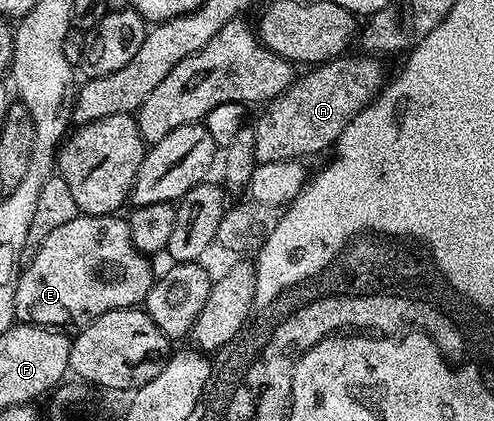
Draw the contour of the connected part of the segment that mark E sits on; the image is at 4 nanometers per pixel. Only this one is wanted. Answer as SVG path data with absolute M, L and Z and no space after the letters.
M81 214L79 218L54 228L46 240L31 255L32 262L20 271L16 289L16 317L21 323L49 328L83 328L111 310L136 308L145 301L154 274L147 257L134 248L130 228L123 217L116 214Z

